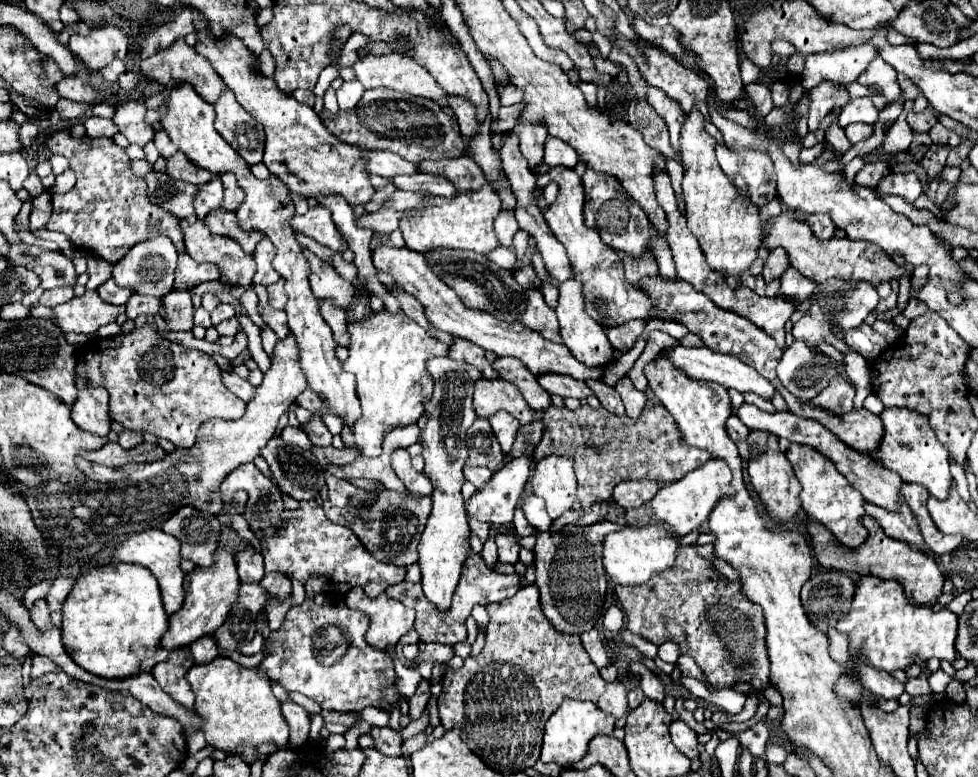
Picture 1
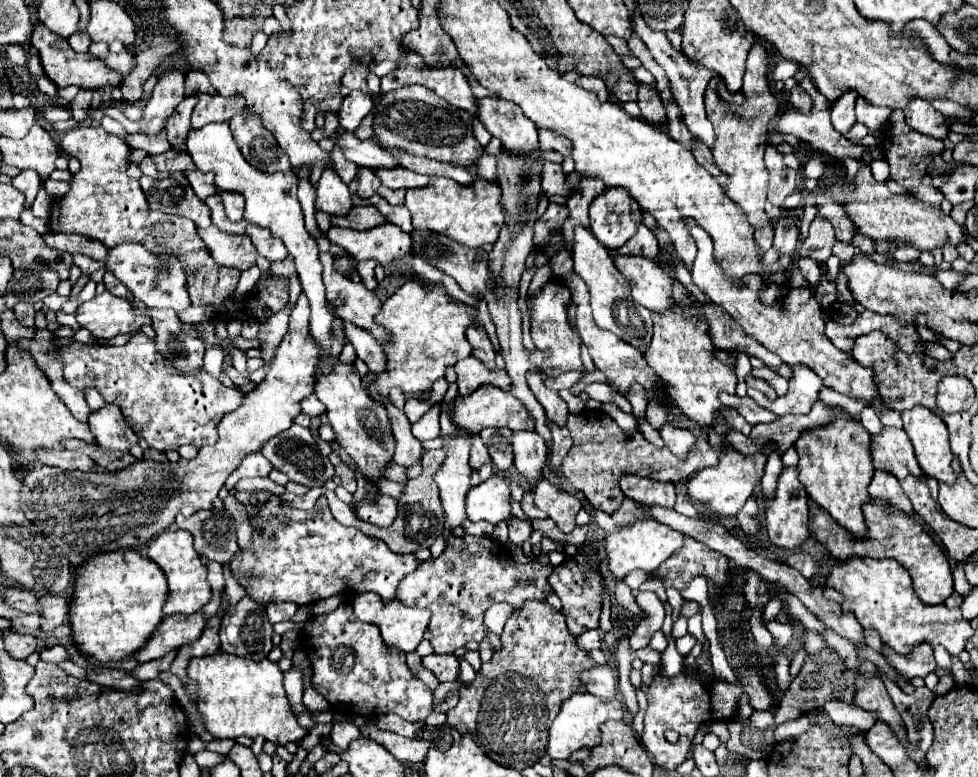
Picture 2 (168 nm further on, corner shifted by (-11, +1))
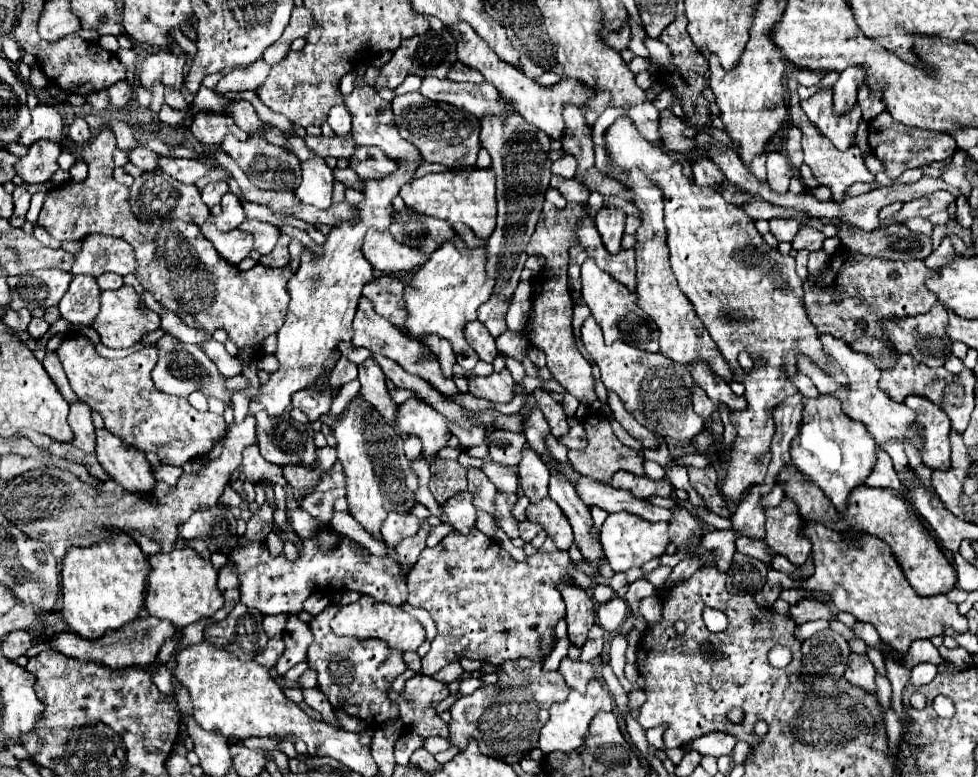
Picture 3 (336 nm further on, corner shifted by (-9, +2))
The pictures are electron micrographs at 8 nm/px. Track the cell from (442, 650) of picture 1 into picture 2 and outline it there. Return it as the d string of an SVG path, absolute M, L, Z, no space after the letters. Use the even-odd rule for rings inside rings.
M429 654L423 658L423 666L429 668L439 682L449 682L457 678L459 658L455 654Z

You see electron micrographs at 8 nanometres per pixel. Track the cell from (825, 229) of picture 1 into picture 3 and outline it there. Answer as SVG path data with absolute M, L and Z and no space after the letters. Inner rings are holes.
M801 227L797 231L797 235L793 237L791 245L793 249L807 249L807 251L817 251L823 247L823 241L825 241L825 235L817 229L811 229L811 227Z

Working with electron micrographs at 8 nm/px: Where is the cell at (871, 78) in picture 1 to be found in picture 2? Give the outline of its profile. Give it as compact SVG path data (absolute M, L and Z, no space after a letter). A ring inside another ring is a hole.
M909 98L903 112L905 112L905 122L913 130L919 130L919 132L939 138L939 140L943 140L947 136L949 126L945 124L945 116L941 112L937 112L927 100Z

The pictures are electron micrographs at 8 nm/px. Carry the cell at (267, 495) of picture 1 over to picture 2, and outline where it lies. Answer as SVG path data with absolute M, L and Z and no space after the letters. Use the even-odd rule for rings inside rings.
M259 452L259 454L249 454L247 458L243 458L241 466L227 478L227 490L231 492L231 488L241 480L241 478L253 478L253 476L261 476L265 478L271 472L271 462Z

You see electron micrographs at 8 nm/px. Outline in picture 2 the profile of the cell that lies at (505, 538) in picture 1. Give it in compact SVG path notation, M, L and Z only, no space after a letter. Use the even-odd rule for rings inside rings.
M509 518L509 542L513 546L523 546L529 538L531 538L531 522L525 522L525 520L519 520L519 518Z

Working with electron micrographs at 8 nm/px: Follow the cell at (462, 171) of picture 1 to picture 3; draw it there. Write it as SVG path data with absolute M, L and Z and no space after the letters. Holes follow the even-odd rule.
M365 85L365 87L355 87L351 95L347 95L343 99L345 107L349 109L351 113L351 121L353 121L353 139L357 145L367 145L367 147L379 147L389 159L393 161L417 161L421 163L421 155L419 151L409 143L405 141L399 133L397 133L397 123L395 123L395 115L391 111L391 103L383 101L377 93L373 93L373 85Z

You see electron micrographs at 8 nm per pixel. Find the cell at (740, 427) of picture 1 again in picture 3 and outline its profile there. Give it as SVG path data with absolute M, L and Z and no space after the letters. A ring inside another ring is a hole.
M695 385L695 387L693 387L693 407L695 407L695 411L697 411L703 419L707 419L715 409L719 409L719 403L711 401L711 399L707 397L707 393L705 393L699 385Z

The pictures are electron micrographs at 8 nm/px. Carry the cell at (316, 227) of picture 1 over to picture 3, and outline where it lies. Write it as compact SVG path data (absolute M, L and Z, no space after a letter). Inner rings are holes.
M389 231L369 233L363 243L365 259L383 273L415 271L427 263L427 257L419 249L397 243Z

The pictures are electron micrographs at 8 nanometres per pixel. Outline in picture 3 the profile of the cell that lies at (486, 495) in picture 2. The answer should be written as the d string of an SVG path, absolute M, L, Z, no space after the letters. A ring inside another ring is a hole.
M459 493L441 505L447 523L453 525L455 531L467 535L469 529L475 525L475 507L473 507L471 493Z

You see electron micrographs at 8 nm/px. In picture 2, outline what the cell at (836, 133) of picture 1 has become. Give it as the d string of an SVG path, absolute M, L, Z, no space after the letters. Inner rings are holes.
M851 90L847 94L841 94L839 100L835 100L835 106L831 110L831 122L833 122L833 128L839 134L847 134L851 130L851 126L857 122L855 120L855 110L853 110L855 100L857 100L855 90Z

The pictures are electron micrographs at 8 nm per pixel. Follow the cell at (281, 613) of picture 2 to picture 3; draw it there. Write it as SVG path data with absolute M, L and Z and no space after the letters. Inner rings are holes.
M273 615L273 617L265 617L263 619L263 631L265 635L271 639L275 635L279 635L283 629L285 629L285 621L287 621L287 615Z

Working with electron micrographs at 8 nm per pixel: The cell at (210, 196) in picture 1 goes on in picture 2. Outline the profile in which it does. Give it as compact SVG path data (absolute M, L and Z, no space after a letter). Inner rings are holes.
M193 170L193 172L187 172L185 174L191 188L195 190L195 194L205 202L209 196L215 196L219 194L217 192L217 186L213 182L213 174L205 174L205 172L199 172L199 170Z

